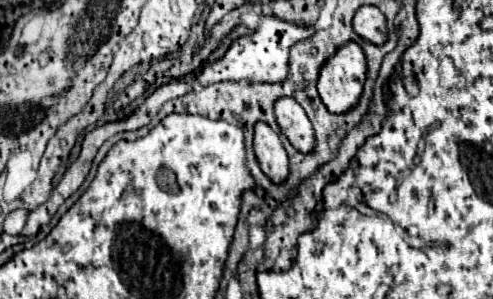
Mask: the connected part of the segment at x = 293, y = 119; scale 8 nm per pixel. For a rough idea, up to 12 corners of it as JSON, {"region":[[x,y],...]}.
{"region":[[294,98],[274,104],[280,130],[302,154],[316,146],[314,128]]}

